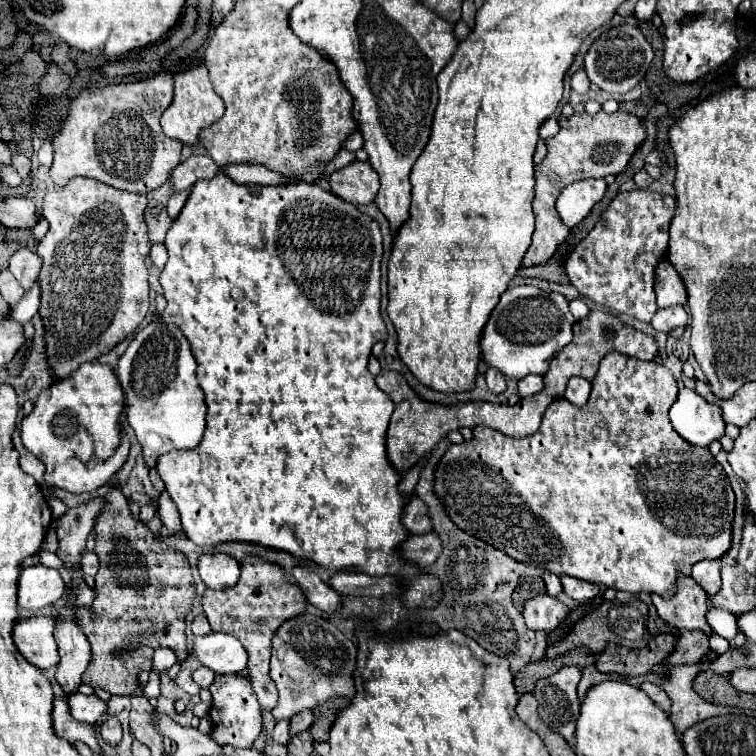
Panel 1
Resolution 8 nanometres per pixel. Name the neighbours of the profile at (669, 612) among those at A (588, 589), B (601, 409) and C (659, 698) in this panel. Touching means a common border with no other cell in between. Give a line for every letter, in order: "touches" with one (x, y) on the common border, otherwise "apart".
A: apart
B: touches (675, 585)
C: apart

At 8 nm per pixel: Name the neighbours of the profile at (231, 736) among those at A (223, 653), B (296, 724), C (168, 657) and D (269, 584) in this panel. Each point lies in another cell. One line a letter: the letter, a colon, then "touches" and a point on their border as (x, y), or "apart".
A: touches (229, 673)
B: apart
C: apart
D: touches (254, 693)

